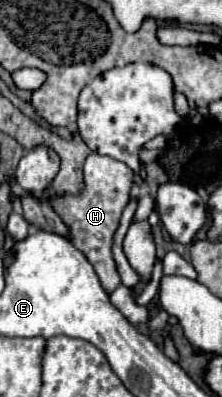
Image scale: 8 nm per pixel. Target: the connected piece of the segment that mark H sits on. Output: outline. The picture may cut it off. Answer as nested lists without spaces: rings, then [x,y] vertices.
[[[91,152],[85,160],[85,190],[79,196],[51,198],[53,210],[69,228],[69,238],[73,246],[81,250],[85,258],[91,262],[91,266],[95,268],[107,292],[113,292],[121,284],[121,278],[115,270],[115,260],[111,254],[111,242],[113,242],[113,232],[117,230],[121,212],[129,202],[131,186],[133,186],[133,172],[123,162]]]

